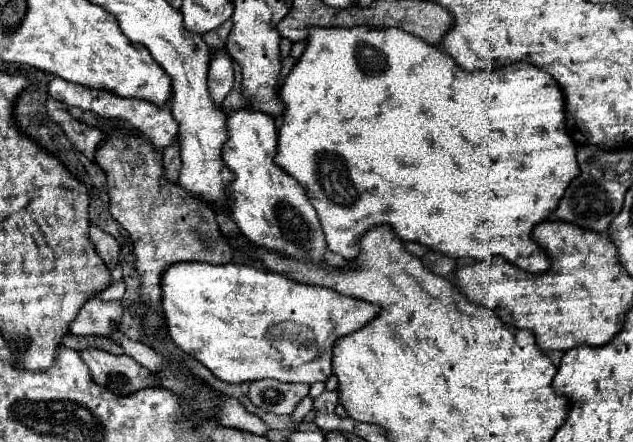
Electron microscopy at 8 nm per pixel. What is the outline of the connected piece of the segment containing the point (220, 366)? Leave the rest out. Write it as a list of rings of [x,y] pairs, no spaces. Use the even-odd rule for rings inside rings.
[[[176,263],[166,269],[162,275],[162,307],[166,315],[166,327],[170,339],[190,357],[198,359],[206,365],[218,379],[226,383],[244,383],[256,379],[276,379],[286,383],[318,383],[326,381],[332,375],[332,351],[334,343],[348,333],[362,329],[368,321],[372,321],[380,313],[380,305],[366,303],[348,295],[342,295],[334,289],[304,285],[292,281],[280,273],[264,271],[246,263],[226,263],[226,265],[210,265],[210,263]],[[292,321],[314,329],[314,341],[320,349],[320,355],[314,361],[300,363],[300,367],[284,367],[280,361],[280,353],[270,345],[266,337],[268,329],[276,323]]]

